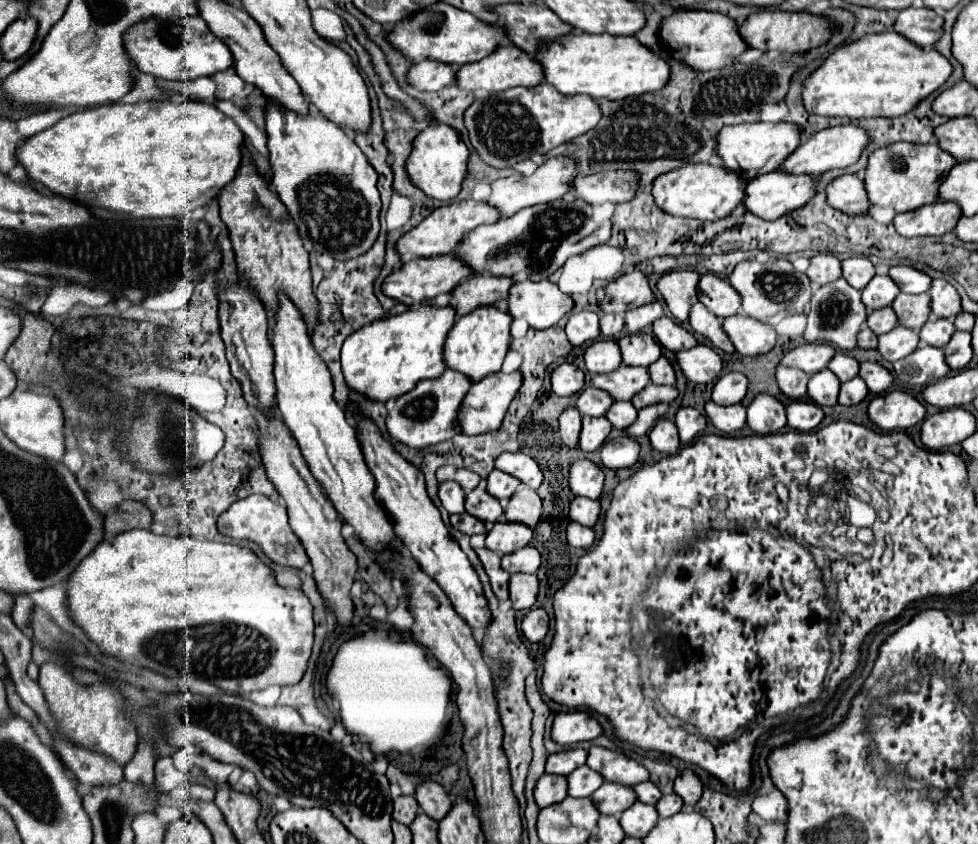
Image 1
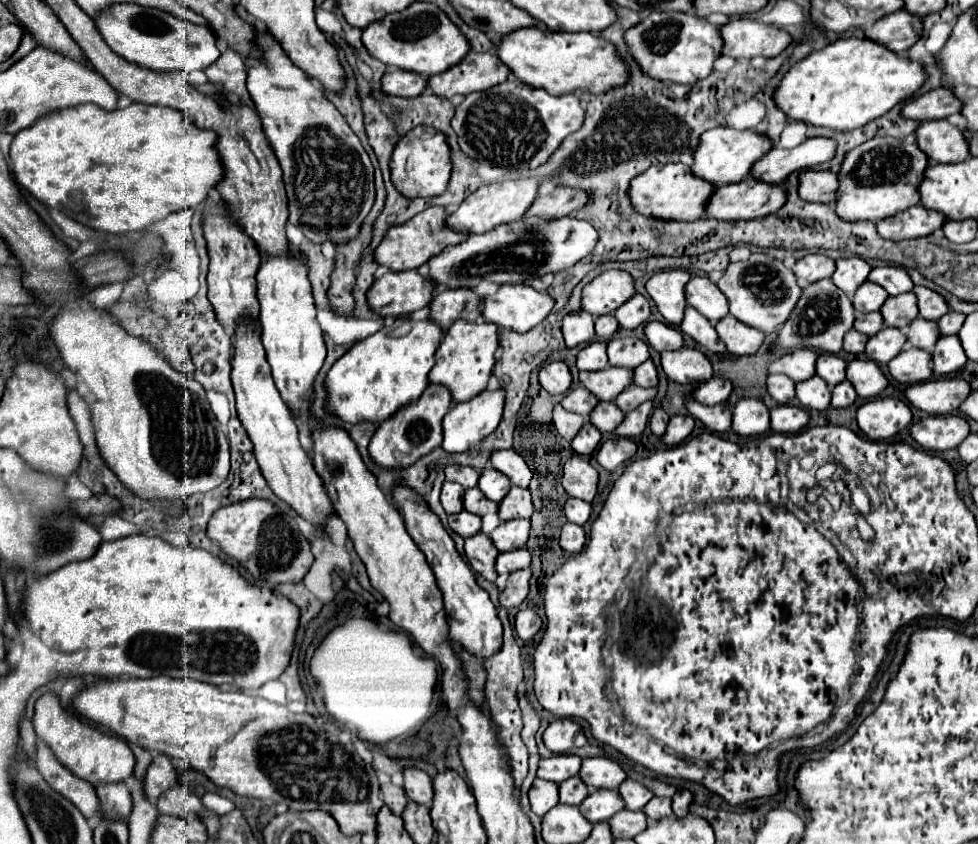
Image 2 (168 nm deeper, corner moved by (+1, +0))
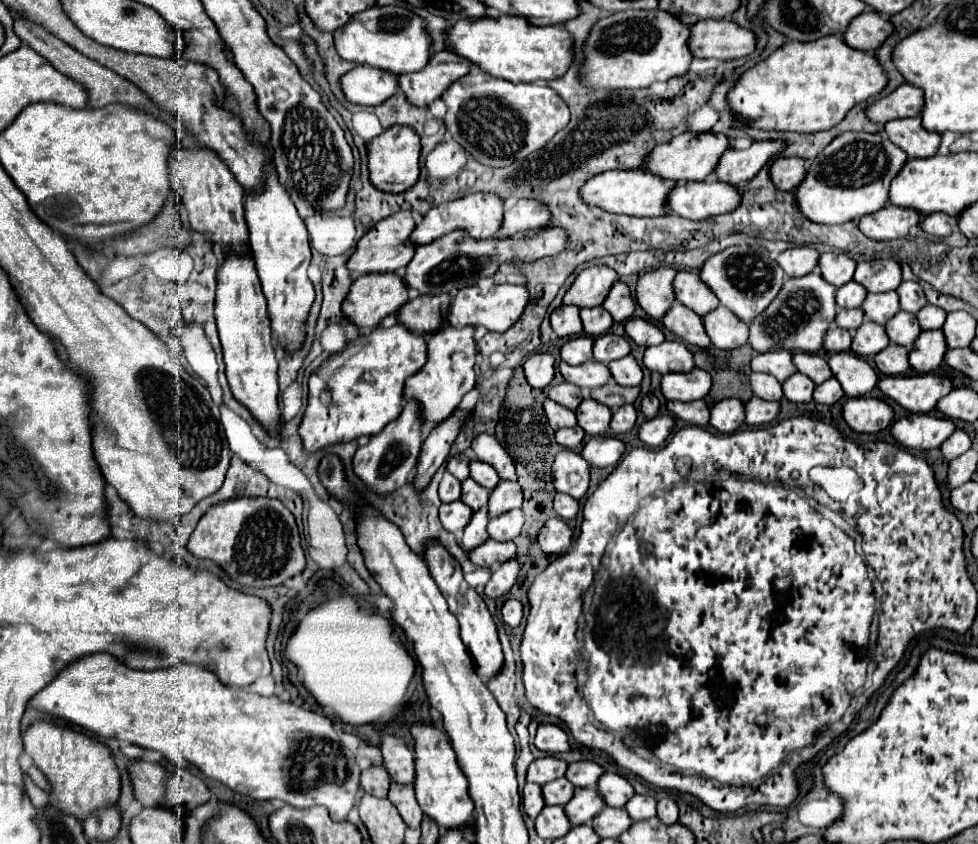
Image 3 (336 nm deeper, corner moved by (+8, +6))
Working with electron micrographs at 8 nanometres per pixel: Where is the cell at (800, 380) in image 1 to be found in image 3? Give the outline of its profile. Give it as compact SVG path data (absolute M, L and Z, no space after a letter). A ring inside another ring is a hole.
M752 372L750 374L750 388L762 400L780 400L782 398L782 384L770 374Z

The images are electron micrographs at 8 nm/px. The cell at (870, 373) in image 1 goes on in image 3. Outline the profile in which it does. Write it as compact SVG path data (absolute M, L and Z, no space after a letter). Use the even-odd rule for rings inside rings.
M852 352L830 354L828 366L834 378L840 382L844 394L850 398L866 396L878 382L876 370L866 360Z

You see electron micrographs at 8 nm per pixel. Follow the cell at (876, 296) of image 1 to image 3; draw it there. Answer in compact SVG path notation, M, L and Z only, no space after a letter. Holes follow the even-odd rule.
M852 280L836 290L836 304L840 308L860 308L866 294L868 292L864 292L864 286L860 286Z

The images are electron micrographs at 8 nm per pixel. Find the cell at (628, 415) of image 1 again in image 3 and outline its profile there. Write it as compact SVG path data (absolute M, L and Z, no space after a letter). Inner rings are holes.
M586 398L576 410L578 426L588 436L606 434L608 424L610 424L610 416L612 416L612 410L608 406L604 406L604 404L596 404L596 400L592 400L592 398Z

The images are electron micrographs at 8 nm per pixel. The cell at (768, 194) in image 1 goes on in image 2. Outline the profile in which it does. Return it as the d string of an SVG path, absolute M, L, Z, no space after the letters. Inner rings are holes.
M753 176L731 186L719 186L705 212L717 220L755 220L779 212L787 202L785 186L759 182Z

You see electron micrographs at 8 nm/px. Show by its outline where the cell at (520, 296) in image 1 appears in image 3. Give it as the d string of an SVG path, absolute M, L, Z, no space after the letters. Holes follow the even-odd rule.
M468 286L458 290L454 302L450 304L448 324L450 326L484 326L490 332L506 332L520 316L528 304L528 290L524 286L492 286L488 292L482 292L478 286Z

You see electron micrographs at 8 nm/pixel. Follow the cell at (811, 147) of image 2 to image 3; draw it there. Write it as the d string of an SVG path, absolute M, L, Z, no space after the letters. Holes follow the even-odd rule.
M776 140L766 142L752 142L748 150L726 150L724 156L720 156L720 164L716 164L714 176L726 184L738 184L754 178L758 170L776 156L784 148L784 144Z

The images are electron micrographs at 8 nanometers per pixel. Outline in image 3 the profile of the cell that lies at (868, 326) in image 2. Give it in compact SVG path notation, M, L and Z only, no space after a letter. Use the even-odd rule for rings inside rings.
M858 308L858 310L838 310L836 312L836 318L834 318L836 326L844 328L844 330L856 330L862 322L864 322L864 312Z

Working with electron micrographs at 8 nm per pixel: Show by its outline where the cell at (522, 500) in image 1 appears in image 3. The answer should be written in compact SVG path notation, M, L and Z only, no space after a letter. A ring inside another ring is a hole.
M500 480L500 484L490 492L490 502L488 502L488 516L500 516L504 512L510 512L514 508L522 506L522 490L518 482L508 482Z

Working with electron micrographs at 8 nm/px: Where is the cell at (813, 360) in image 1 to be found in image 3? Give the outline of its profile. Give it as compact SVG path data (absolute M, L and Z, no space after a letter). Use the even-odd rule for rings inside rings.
M772 350L758 354L752 360L752 370L772 374L778 382L784 382L796 372L796 368L792 368L792 352L788 350Z

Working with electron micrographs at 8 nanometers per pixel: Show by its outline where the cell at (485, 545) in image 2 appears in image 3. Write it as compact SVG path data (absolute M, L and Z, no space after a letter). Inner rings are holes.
M480 508L478 512L472 514L468 526L464 528L462 536L460 536L460 548L464 552L476 548L478 544L486 542L488 540L488 534L486 534L486 524L488 524L488 514L486 514L486 508Z

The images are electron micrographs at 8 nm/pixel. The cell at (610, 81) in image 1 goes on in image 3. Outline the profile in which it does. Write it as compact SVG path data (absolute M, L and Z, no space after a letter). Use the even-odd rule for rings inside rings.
M522 16L458 20L446 30L446 50L476 64L482 72L516 82L548 82L560 78L570 66L572 36L564 26L534 26Z

